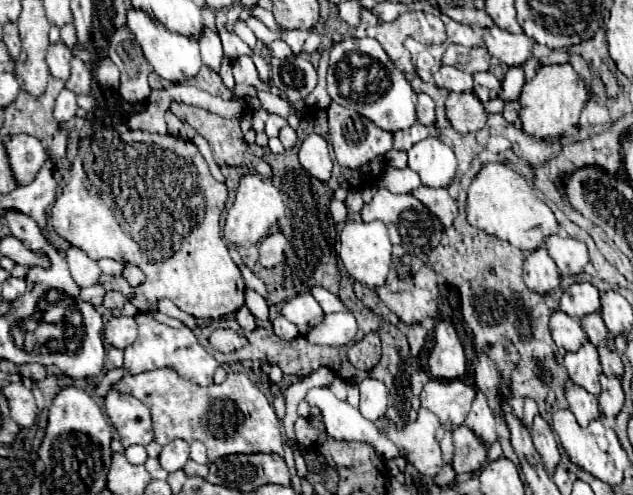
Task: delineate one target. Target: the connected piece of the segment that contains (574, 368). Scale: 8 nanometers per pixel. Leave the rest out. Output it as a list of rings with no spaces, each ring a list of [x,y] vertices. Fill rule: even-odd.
[[[586,341],[578,351],[568,351],[564,355],[562,367],[568,371],[570,379],[576,385],[584,387],[592,395],[600,393],[598,375],[602,373],[602,367],[600,367],[600,361],[598,361],[598,351],[590,341]]]

